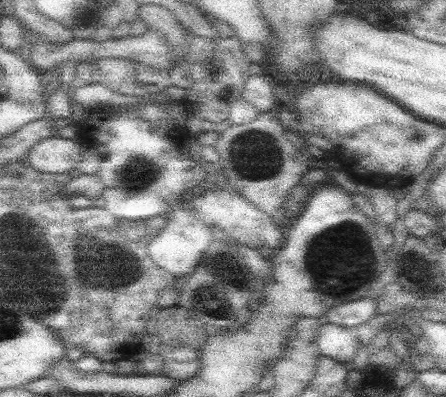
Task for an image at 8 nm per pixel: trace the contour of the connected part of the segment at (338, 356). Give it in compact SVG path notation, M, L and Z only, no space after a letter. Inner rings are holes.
M325 319L318 327L317 343L320 352L349 366L358 351L359 341L358 327L346 328L339 324L328 323Z

